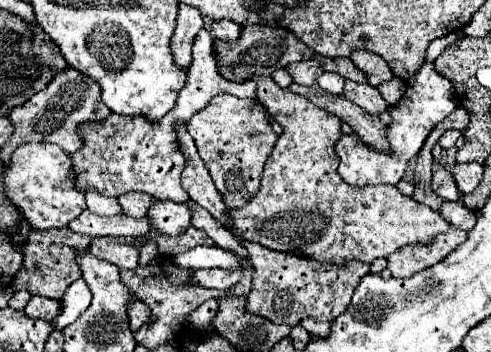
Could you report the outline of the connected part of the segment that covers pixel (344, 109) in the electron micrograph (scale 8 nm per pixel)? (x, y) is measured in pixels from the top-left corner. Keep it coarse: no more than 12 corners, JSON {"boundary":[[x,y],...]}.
{"boundary":[[290,85],[348,123],[370,149],[390,153],[386,125],[352,101],[318,85]]}

